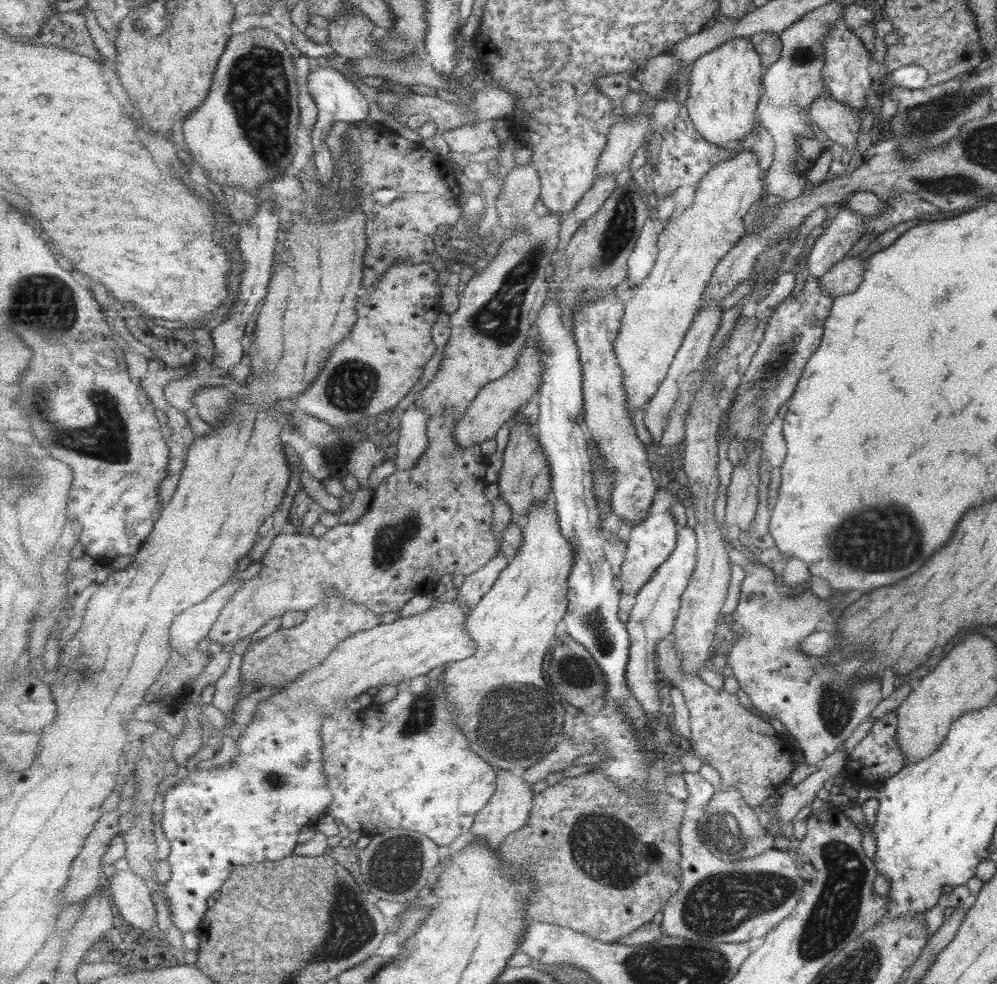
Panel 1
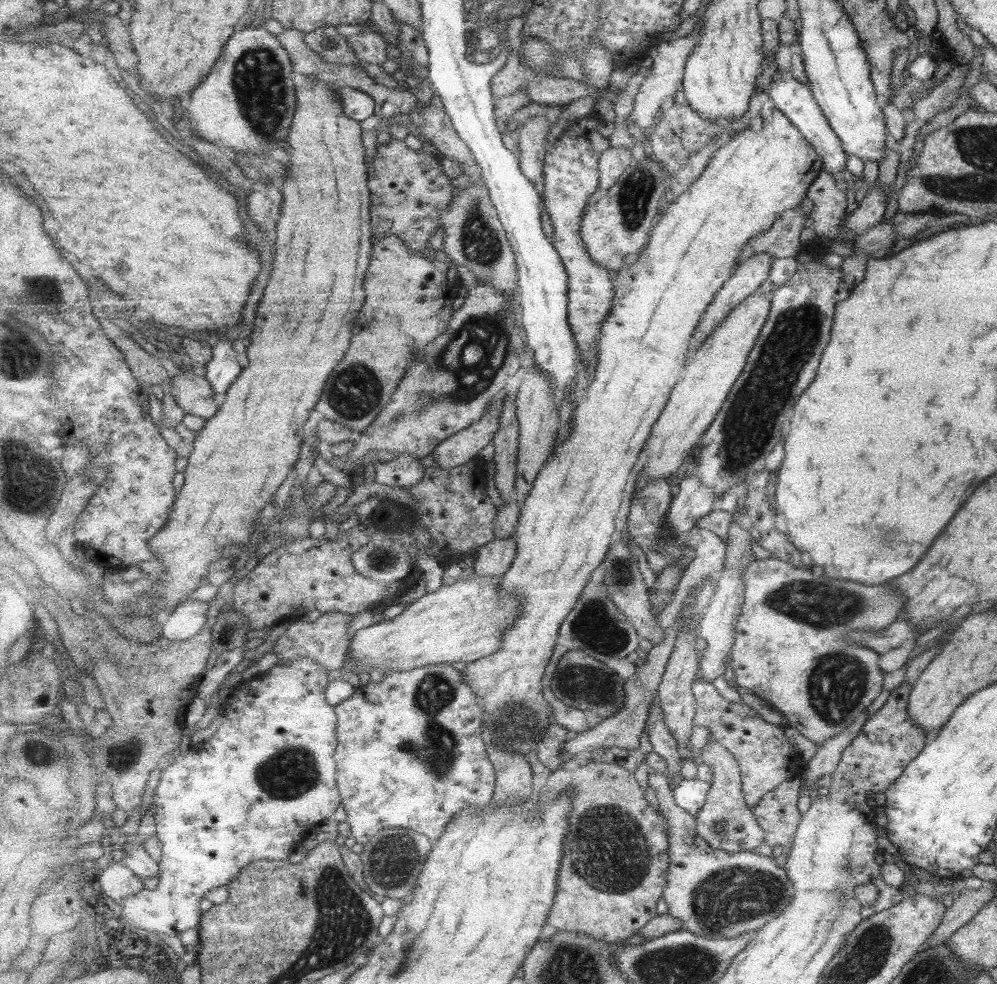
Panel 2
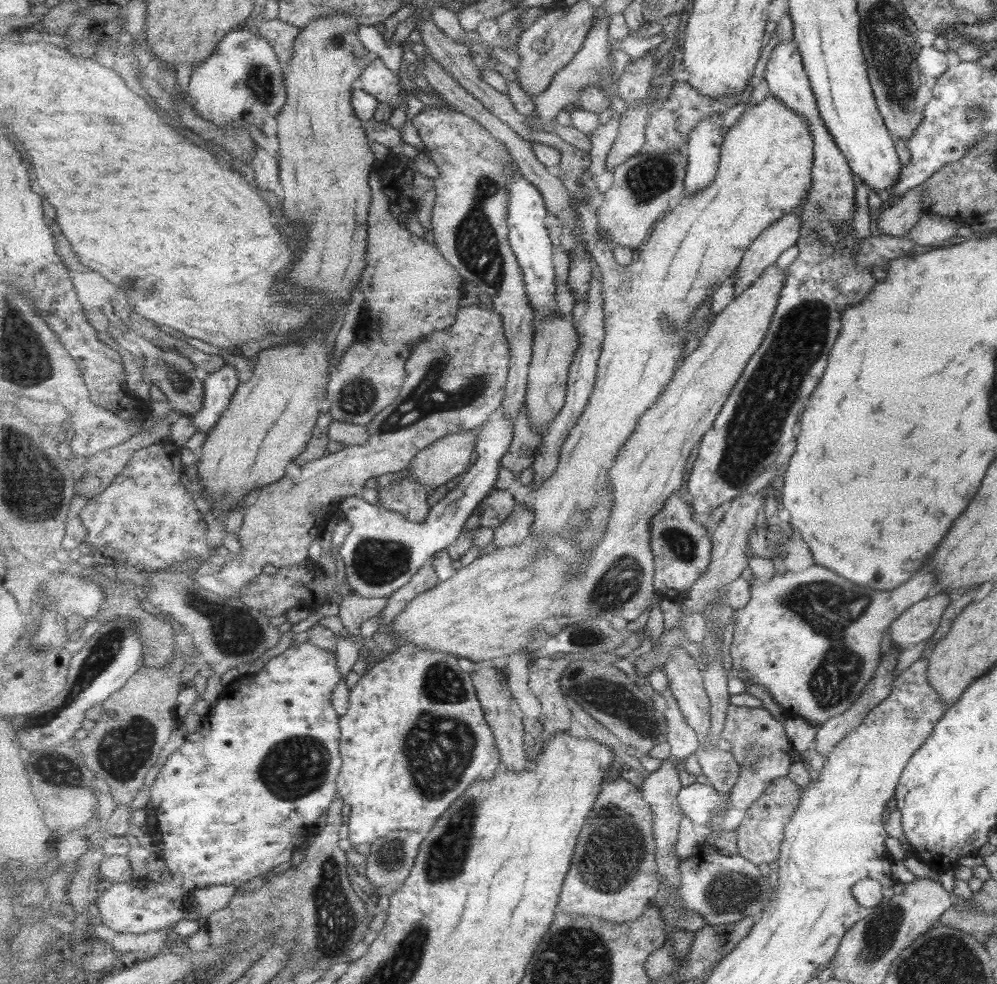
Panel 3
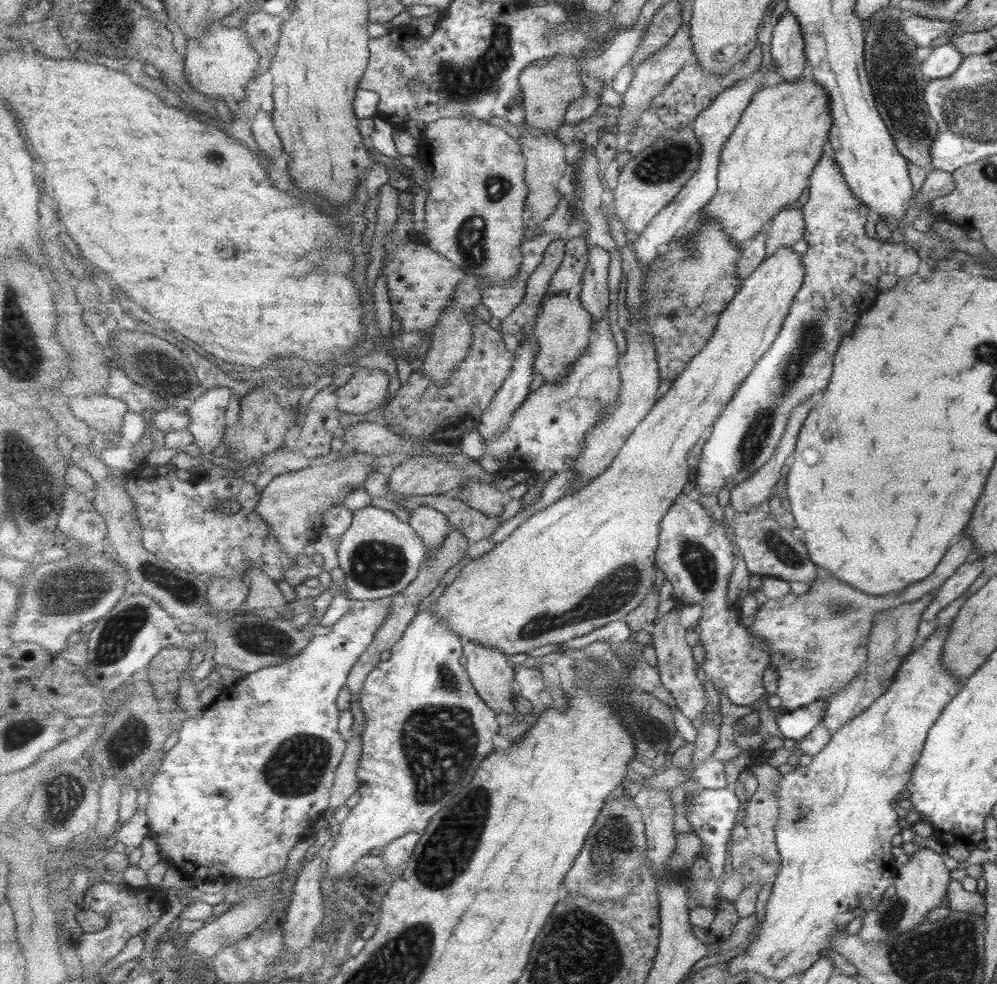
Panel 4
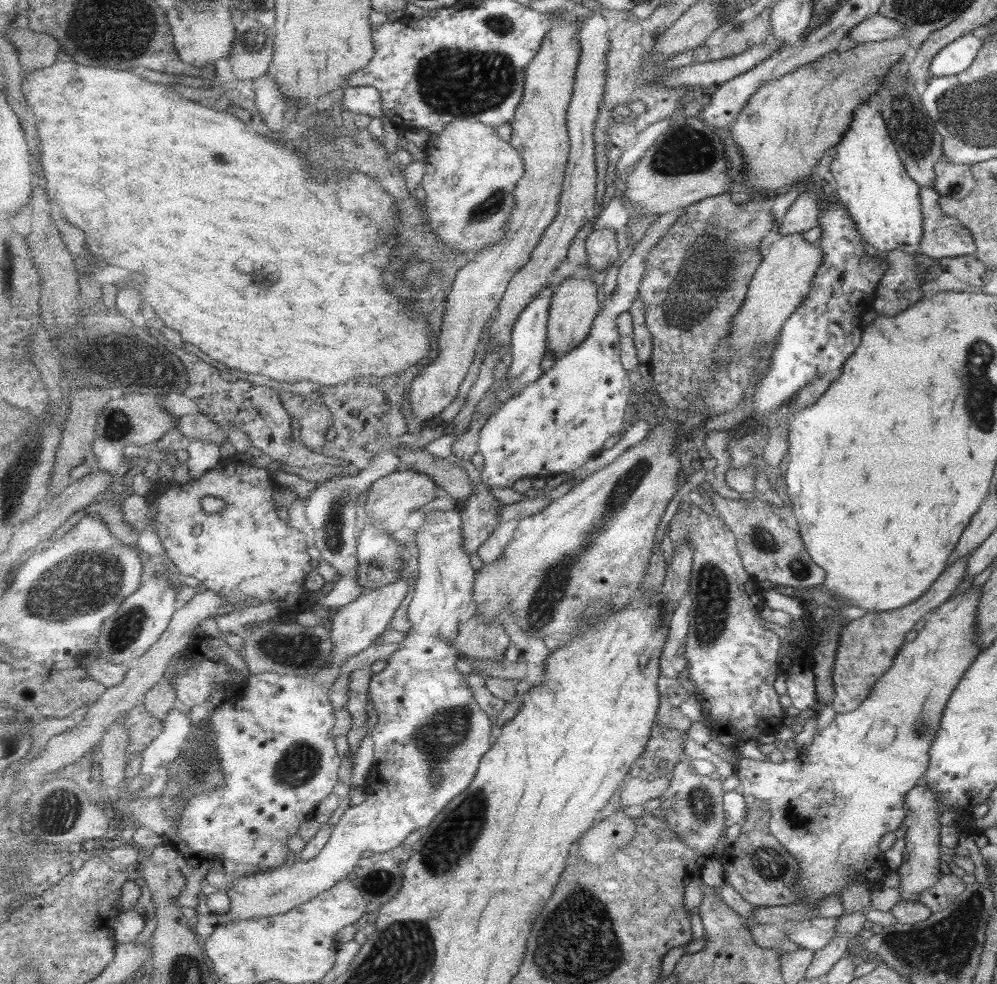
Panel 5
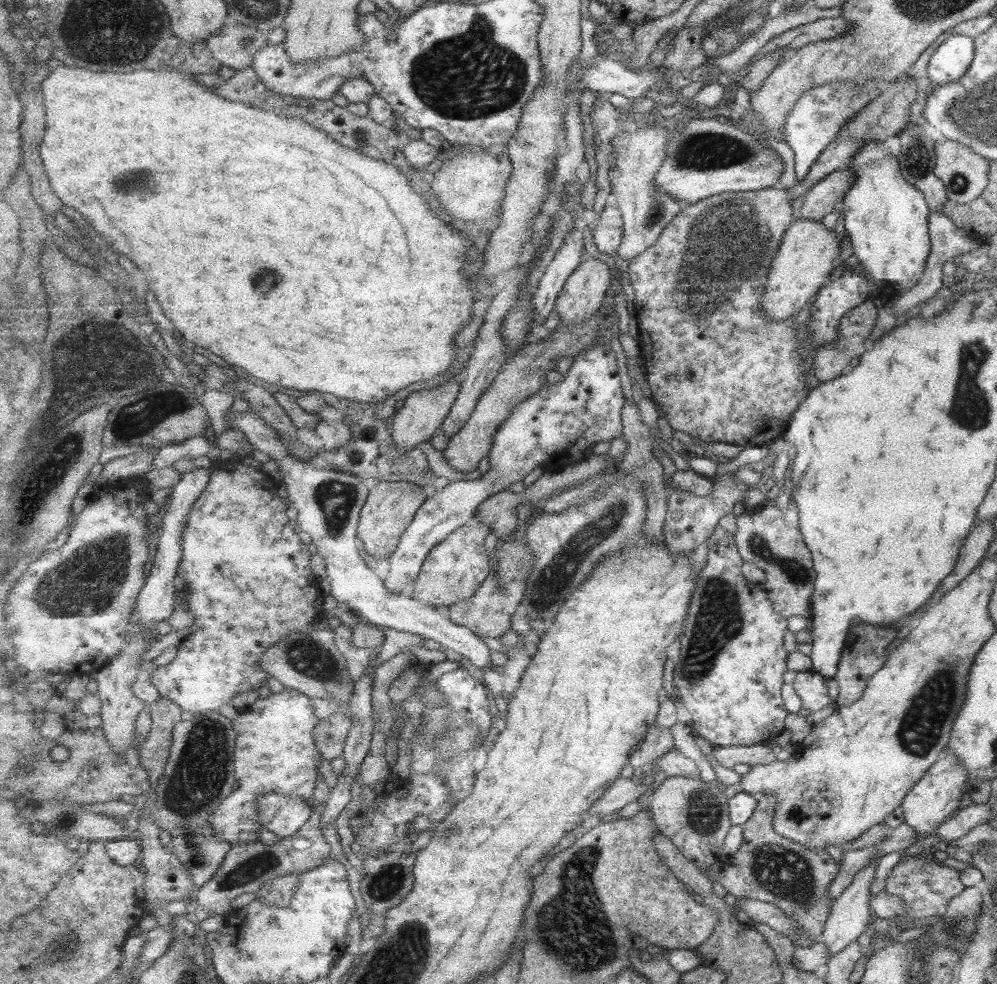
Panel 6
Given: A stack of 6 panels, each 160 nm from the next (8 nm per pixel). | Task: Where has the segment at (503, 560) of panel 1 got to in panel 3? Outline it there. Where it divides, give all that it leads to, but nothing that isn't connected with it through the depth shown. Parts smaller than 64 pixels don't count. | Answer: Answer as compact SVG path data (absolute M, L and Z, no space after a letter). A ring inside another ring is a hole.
M517 505L515 512L501 526L493 530L494 538L492 542L496 549L509 548L523 542L525 539L529 539L532 536L534 522L534 510L520 508Z

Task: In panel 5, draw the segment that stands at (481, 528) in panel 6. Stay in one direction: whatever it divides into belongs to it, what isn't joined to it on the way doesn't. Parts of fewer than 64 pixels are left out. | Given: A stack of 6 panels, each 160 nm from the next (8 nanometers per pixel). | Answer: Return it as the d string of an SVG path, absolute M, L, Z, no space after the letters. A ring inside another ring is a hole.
M460 510L430 511L422 531L419 531L415 538L419 550L419 573L407 610L411 629L406 633L405 640L400 642L400 649L388 658L386 667L380 673L372 675L370 682L370 700L378 715L378 721L370 734L375 754L369 777L363 785L368 792L366 799L357 806L349 807L342 814L328 843L313 860L298 858L292 865L285 864L235 880L233 888L228 890L232 900L231 910L227 914L217 915L218 924L285 914L350 878L349 874L353 874L363 852L389 852L403 845L411 833L415 830L423 831L434 823L435 818L447 808L451 800L471 786L484 756L490 751L493 745L493 724L487 712L473 697L467 685L467 676L457 670L458 656L454 640L459 636L459 625L476 615L477 607L473 602L478 574L475 557L470 556L464 547Z

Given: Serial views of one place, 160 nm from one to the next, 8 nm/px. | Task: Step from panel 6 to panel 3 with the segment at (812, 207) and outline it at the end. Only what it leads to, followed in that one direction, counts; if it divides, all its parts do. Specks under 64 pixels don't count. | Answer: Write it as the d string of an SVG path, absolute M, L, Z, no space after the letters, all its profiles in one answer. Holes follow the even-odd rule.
M798 212L787 213L762 232L747 249L734 280L734 295L739 297L747 291L762 274L779 260L783 250L793 246L800 229Z

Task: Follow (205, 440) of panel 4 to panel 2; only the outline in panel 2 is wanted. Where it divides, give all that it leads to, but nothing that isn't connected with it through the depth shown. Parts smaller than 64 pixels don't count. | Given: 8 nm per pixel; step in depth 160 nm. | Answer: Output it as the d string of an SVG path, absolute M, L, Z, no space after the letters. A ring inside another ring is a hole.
M218 335L218 341L212 343L213 356L206 366L205 378L212 384L219 400L244 369L237 362L237 352L231 343L227 337Z

